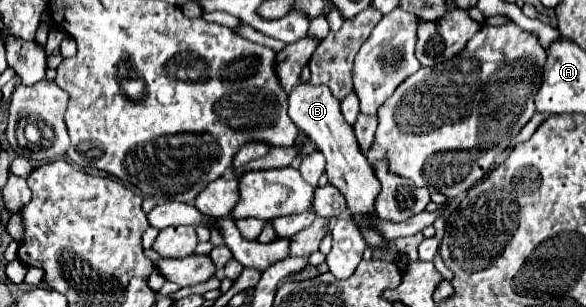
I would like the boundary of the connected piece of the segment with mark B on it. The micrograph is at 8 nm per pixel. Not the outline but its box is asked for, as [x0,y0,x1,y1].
[289,81,385,247]

